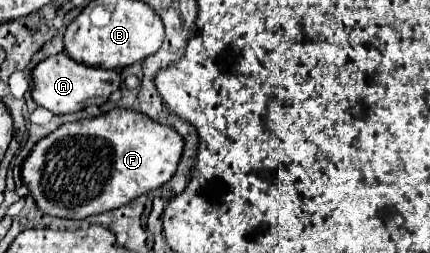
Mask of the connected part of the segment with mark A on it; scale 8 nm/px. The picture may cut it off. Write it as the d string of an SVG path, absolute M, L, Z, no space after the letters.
M66 53L46 57L32 69L34 77L34 89L32 89L32 99L36 105L46 107L54 115L64 115L64 113L76 113L82 109L82 105L104 105L108 97L120 89L122 79L118 71L114 69L98 69L98 67L86 67L82 63L76 63L70 59Z

